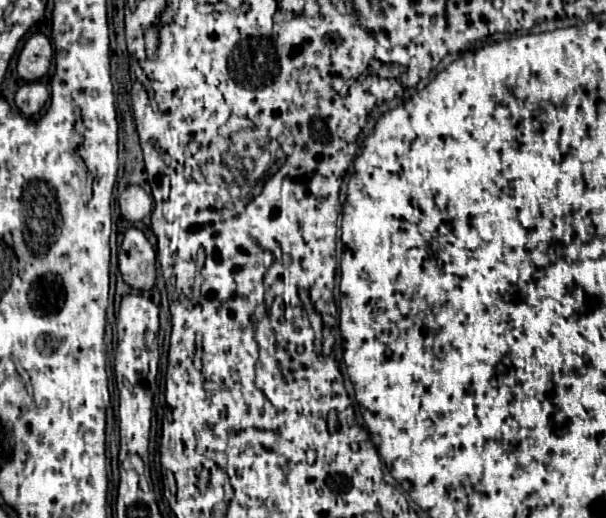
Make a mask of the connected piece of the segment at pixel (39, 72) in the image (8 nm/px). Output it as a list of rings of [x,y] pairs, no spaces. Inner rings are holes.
[[[34,34],[22,48],[18,56],[18,76],[26,82],[36,82],[44,78],[52,64],[52,44],[44,34]]]

